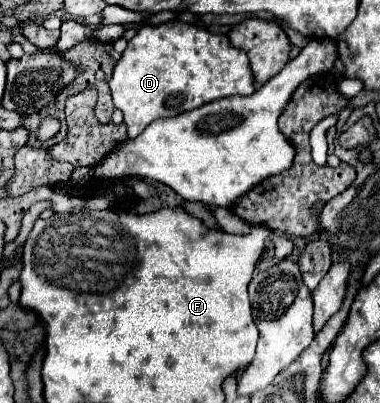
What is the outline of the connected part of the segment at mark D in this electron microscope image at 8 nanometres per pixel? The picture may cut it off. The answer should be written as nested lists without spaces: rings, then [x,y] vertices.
[[[171,21],[159,27],[141,27],[113,69],[109,81],[113,105],[123,111],[127,134],[135,138],[143,129],[165,117],[197,109],[209,101],[255,91],[249,59],[235,49],[227,35],[215,35],[203,25]]]

